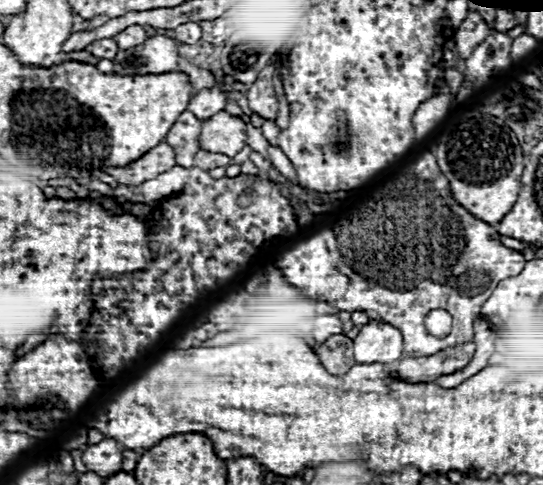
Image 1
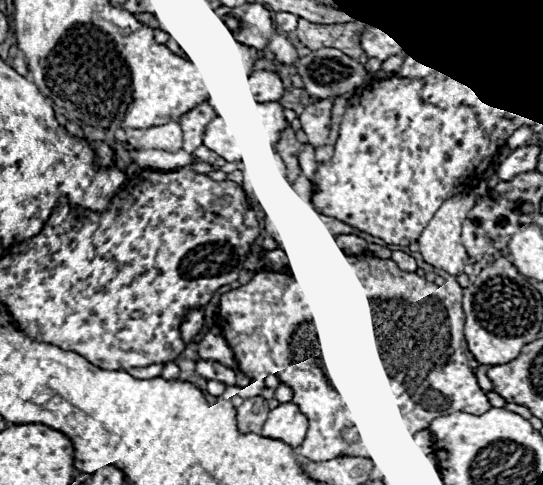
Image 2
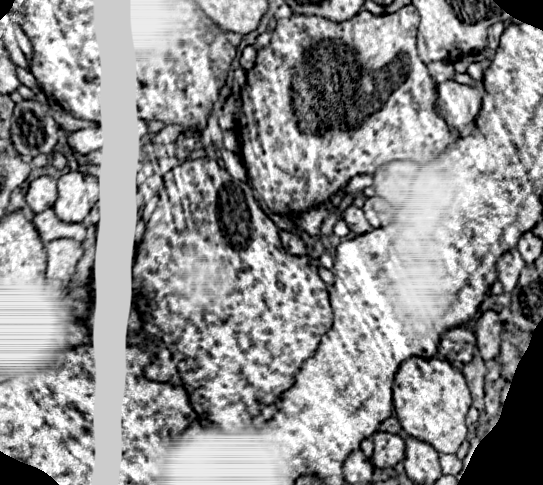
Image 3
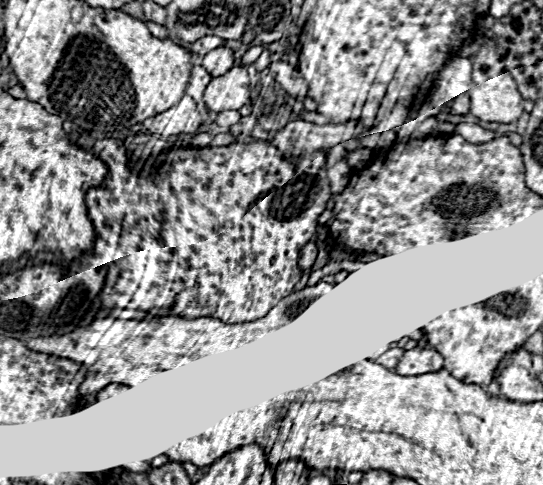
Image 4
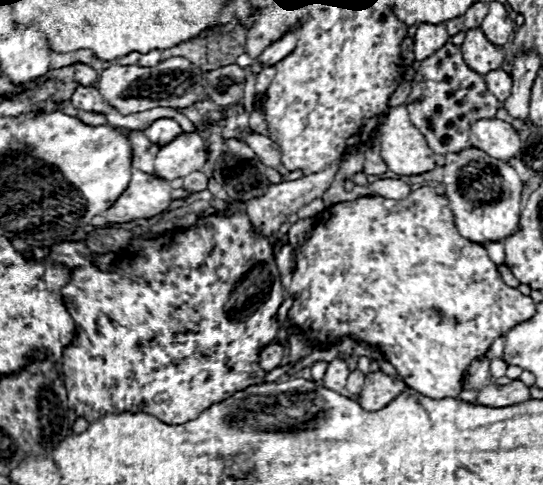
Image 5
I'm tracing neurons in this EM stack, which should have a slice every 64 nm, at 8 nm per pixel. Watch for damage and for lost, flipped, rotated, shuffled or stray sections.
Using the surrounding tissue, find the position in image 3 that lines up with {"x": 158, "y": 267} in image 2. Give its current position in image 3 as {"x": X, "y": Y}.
{"x": 238, "y": 268}

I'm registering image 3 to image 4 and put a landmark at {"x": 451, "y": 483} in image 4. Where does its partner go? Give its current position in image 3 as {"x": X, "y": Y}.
{"x": 537, "y": 200}

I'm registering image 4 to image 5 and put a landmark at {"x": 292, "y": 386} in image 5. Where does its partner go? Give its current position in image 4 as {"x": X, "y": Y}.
{"x": 317, "y": 289}

